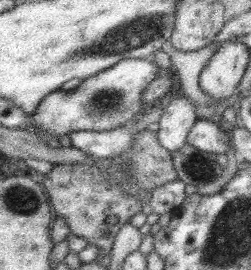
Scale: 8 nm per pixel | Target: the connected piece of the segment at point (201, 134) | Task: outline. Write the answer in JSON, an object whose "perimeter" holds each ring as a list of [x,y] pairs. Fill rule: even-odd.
{"perimeter":[[[196,120],[188,132],[186,144],[201,152],[224,155],[228,149],[227,144],[232,144],[227,143],[228,139],[230,140],[228,133],[213,121]]]}

